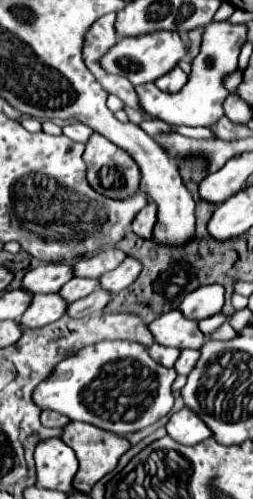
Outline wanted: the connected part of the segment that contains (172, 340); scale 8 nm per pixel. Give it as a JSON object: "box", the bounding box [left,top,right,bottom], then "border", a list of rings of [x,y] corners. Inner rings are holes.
{"box":[149,309,205,349],"border":[[[179,309],[161,315],[149,327],[155,335],[155,341],[167,347],[201,349],[205,343],[205,335],[199,331],[197,321],[187,319]]]}

